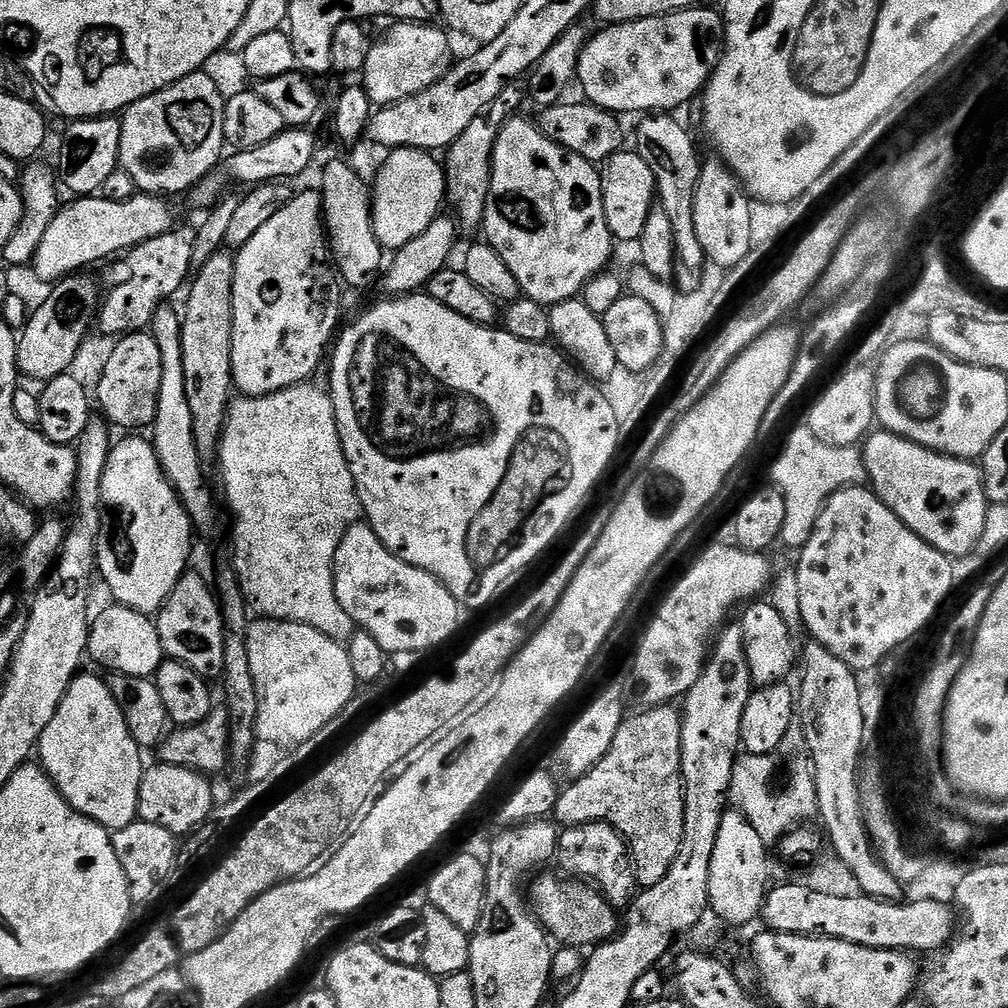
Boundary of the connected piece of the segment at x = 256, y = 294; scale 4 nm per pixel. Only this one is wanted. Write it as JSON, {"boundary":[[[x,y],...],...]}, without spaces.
{"boundary":[[[316,190],[297,191],[292,200],[286,202],[286,206],[282,206],[282,210],[278,210],[278,214],[274,214],[274,218],[270,218],[258,234],[254,234],[254,238],[250,238],[250,242],[238,249],[235,257],[232,327],[232,382],[235,391],[245,396],[269,396],[271,392],[305,383],[315,377],[312,375],[316,367],[323,360],[325,363],[326,353],[341,327],[341,285],[330,259],[321,193]]]}

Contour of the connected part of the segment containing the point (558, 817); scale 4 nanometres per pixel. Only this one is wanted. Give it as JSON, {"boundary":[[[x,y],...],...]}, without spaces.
{"boundary":[[[661,706],[659,708],[649,708],[647,710],[637,711],[637,716],[629,715],[621,723],[621,728],[614,737],[613,745],[610,750],[600,761],[597,762],[592,769],[584,776],[575,777],[571,781],[569,788],[565,787],[560,793],[558,802],[556,803],[556,811],[554,820],[557,825],[564,828],[573,828],[574,826],[582,826],[583,824],[593,824],[594,822],[602,822],[614,826],[614,830],[618,830],[618,834],[628,843],[628,854],[632,857],[632,866],[636,873],[636,883],[641,889],[654,886],[658,882],[662,882],[662,878],[666,878],[666,870],[670,870],[670,866],[674,866],[674,858],[678,854],[678,846],[682,846],[682,822],[684,821],[684,781],[680,778],[680,718],[681,713],[675,712],[675,707]]]}

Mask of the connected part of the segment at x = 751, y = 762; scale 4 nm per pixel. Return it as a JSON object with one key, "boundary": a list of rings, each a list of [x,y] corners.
{"boundary":[[[741,755],[732,771],[730,793],[731,803],[744,813],[750,826],[758,830],[758,838],[762,838],[762,842],[769,846],[775,845],[786,833],[817,815],[816,780],[812,777],[811,763],[807,759],[794,761],[784,788],[775,788],[772,783],[776,780],[776,759],[775,755]]]}

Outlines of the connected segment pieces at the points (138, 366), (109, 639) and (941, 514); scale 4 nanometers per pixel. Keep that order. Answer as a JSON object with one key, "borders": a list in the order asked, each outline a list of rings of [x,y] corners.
{"borders":[[[[145,330],[129,332],[128,335],[119,337],[113,344],[116,345],[113,346],[112,353],[109,354],[108,361],[100,372],[96,392],[94,388],[99,411],[109,425],[117,429],[118,427],[128,428],[124,430],[147,429],[155,418],[159,386],[162,383],[162,356],[159,354],[158,342],[155,341],[151,331]]],[[[109,605],[97,617],[95,615],[89,625],[87,655],[98,665],[110,670],[109,673],[128,677],[153,677],[165,659],[155,621],[147,613],[133,608]]],[[[876,430],[863,441],[864,470],[867,483],[876,497],[888,507],[902,523],[914,530],[930,546],[949,558],[975,553],[976,544],[982,538],[990,501],[984,489],[983,471],[971,460],[959,460],[943,456],[929,448],[918,446],[893,432]]]]}

